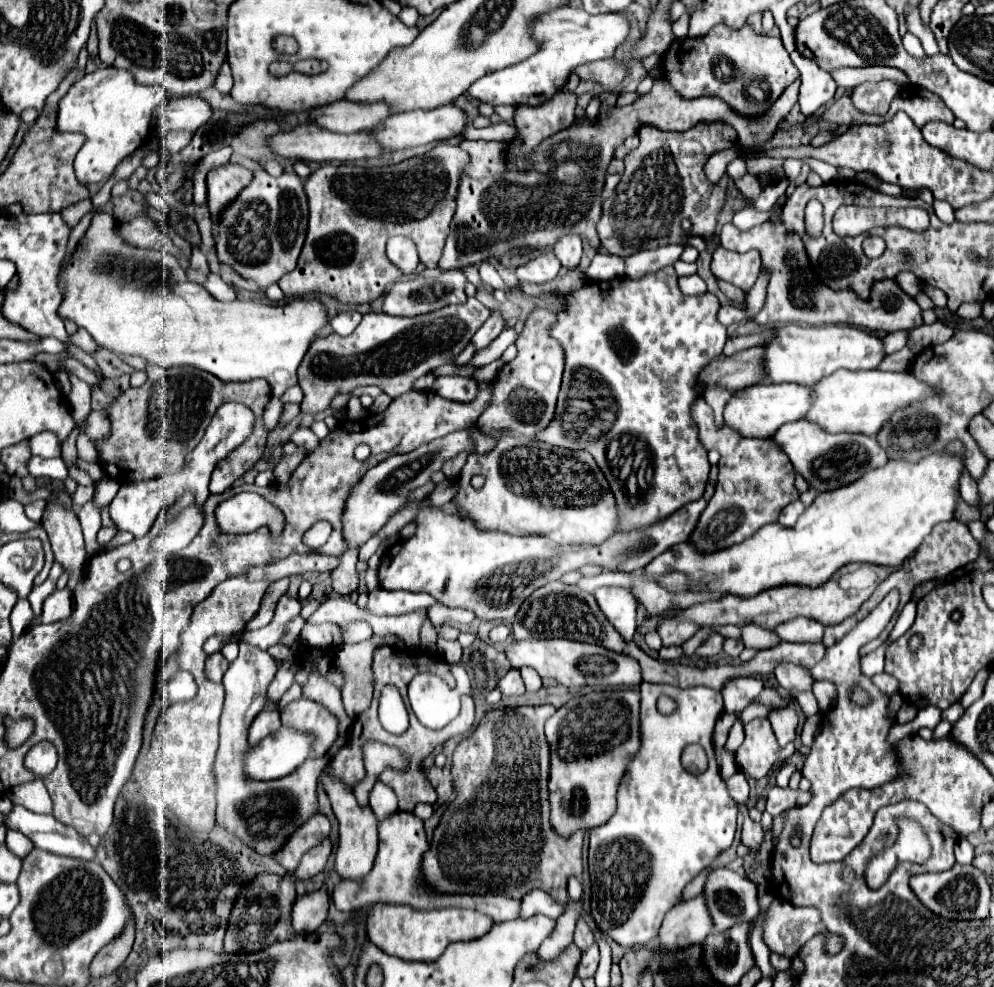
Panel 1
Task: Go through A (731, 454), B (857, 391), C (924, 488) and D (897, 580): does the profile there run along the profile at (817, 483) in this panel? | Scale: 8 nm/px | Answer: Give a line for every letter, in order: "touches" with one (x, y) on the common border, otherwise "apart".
A: touches (784, 454)
B: touches (836, 432)
C: touches (853, 480)
D: apart

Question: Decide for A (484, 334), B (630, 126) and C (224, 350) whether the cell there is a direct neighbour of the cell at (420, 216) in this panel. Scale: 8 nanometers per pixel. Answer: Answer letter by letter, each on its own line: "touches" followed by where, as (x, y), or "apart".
A: apart
B: touches (456, 201)
C: touches (304, 296)

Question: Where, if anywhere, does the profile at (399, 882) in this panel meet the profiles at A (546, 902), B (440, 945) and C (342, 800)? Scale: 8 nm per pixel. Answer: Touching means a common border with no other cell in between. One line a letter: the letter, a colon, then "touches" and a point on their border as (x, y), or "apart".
A: touches (519, 908)
B: touches (436, 908)
C: touches (373, 860)

